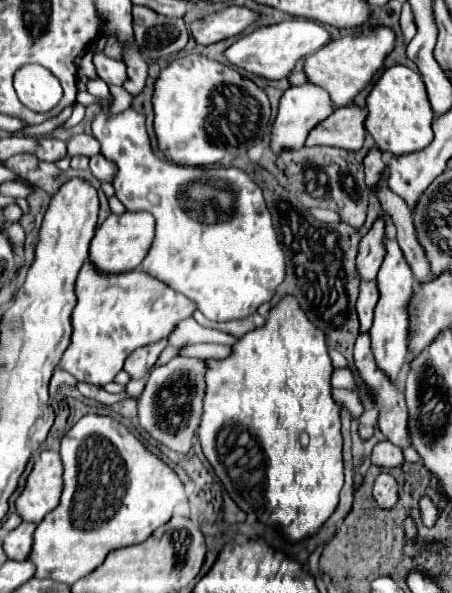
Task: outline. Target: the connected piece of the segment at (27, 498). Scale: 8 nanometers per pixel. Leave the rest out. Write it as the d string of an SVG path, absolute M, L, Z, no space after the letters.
M42 452L26 480L22 494L16 498L16 512L24 522L42 522L58 506L62 494L62 462L58 452Z

